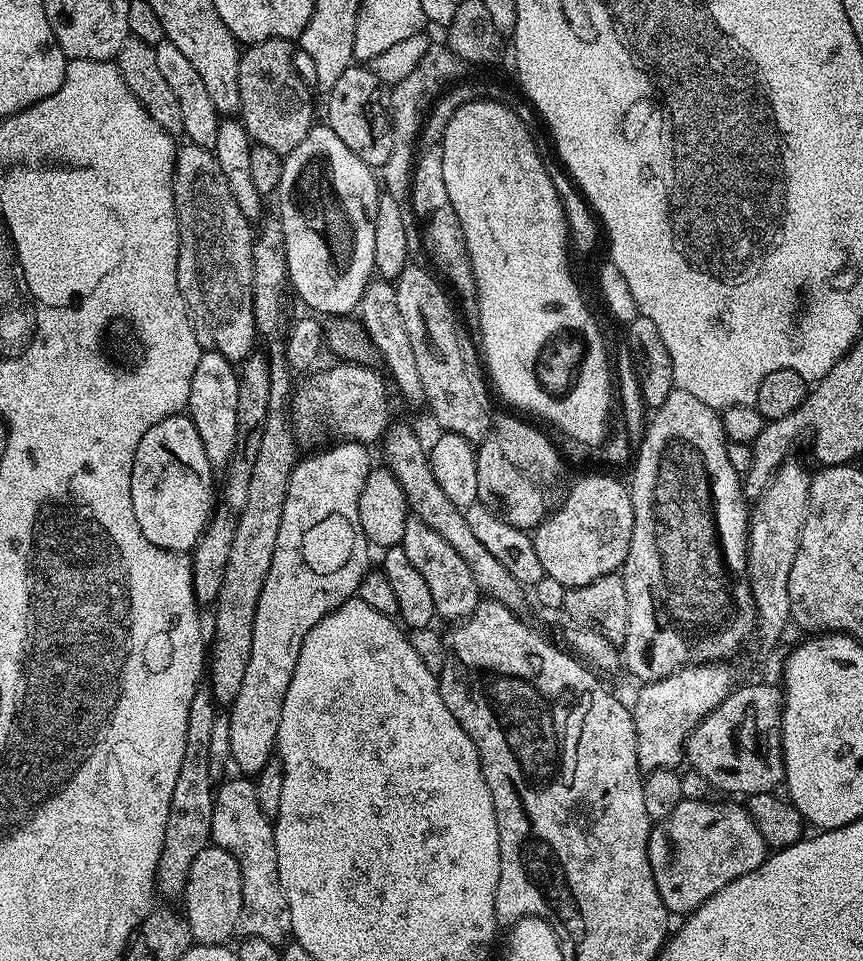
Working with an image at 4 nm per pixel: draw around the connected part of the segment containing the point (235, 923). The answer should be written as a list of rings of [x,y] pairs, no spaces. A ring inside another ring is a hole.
[[[209,846],[201,850],[190,865],[190,874],[182,897],[182,915],[190,926],[196,944],[227,945],[240,927],[242,904],[241,867],[226,850]]]

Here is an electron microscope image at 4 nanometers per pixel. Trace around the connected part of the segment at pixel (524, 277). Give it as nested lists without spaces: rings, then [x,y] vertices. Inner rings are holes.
[[[477,98],[469,100],[454,114],[454,118],[450,118],[450,122],[446,126],[446,134],[444,135],[444,144],[442,145],[442,179],[446,182],[446,191],[450,193],[450,202],[454,205],[454,214],[458,214],[458,222],[462,226],[462,234],[466,242],[466,250],[468,251],[468,261],[472,267],[472,280],[476,284],[476,298],[474,307],[476,307],[476,316],[480,319],[480,336],[478,332],[478,344],[482,349],[482,364],[486,369],[487,375],[490,377],[490,384],[493,389],[495,387],[500,391],[500,396],[508,404],[513,404],[516,408],[521,408],[524,412],[533,412],[536,416],[541,416],[548,424],[553,424],[557,428],[557,433],[576,438],[580,443],[587,446],[599,446],[606,440],[610,432],[610,421],[608,422],[608,415],[614,410],[614,372],[610,367],[610,348],[604,345],[604,336],[600,333],[600,324],[592,317],[592,312],[588,309],[588,304],[584,301],[584,296],[580,293],[580,288],[576,285],[576,280],[572,277],[572,272],[568,269],[568,238],[570,239],[569,231],[569,213],[564,209],[564,203],[560,198],[558,190],[555,188],[555,179],[553,174],[548,173],[548,168],[544,165],[544,160],[540,157],[540,152],[536,149],[536,144],[532,141],[532,136],[528,133],[526,125],[520,121],[520,116],[516,112],[511,112],[504,104],[499,104],[496,98]]]

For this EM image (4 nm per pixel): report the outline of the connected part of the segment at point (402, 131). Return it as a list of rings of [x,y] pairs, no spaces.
[[[433,43],[426,50],[426,54],[422,54],[418,66],[414,66],[412,73],[406,74],[406,78],[402,78],[402,82],[391,85],[392,145],[390,146],[390,155],[378,170],[378,180],[383,191],[395,200],[405,201],[411,193],[414,157],[418,152],[420,130],[428,109],[436,103],[436,97],[449,87],[450,82],[459,81],[465,75],[464,71],[466,71],[464,61],[448,48],[447,43]]]

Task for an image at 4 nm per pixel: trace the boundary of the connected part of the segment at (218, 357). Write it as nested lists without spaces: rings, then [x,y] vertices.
[[[201,351],[198,370],[194,370],[194,378],[190,378],[186,414],[194,422],[194,430],[198,430],[198,438],[202,438],[206,458],[210,458],[210,466],[214,470],[227,469],[230,454],[234,454],[238,434],[239,381],[238,368],[233,361],[217,352]]]

